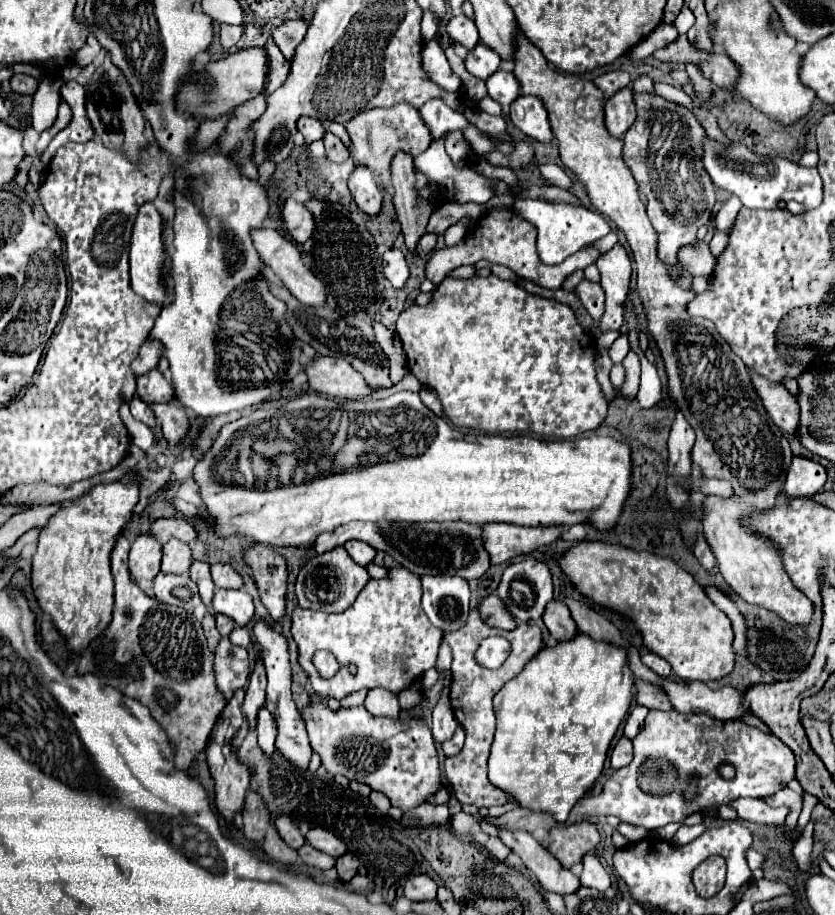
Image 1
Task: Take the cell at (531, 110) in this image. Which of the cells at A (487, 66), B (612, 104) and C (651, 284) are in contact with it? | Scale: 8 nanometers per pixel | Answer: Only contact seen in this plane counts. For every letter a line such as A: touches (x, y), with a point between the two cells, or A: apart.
A: apart
B: apart
C: touches (545, 110)

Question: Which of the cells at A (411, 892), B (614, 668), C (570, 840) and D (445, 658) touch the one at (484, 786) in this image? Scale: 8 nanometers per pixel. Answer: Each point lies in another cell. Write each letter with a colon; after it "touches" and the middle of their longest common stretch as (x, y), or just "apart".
A: apart
B: touches (496, 724)
C: apart
D: touches (451, 652)

